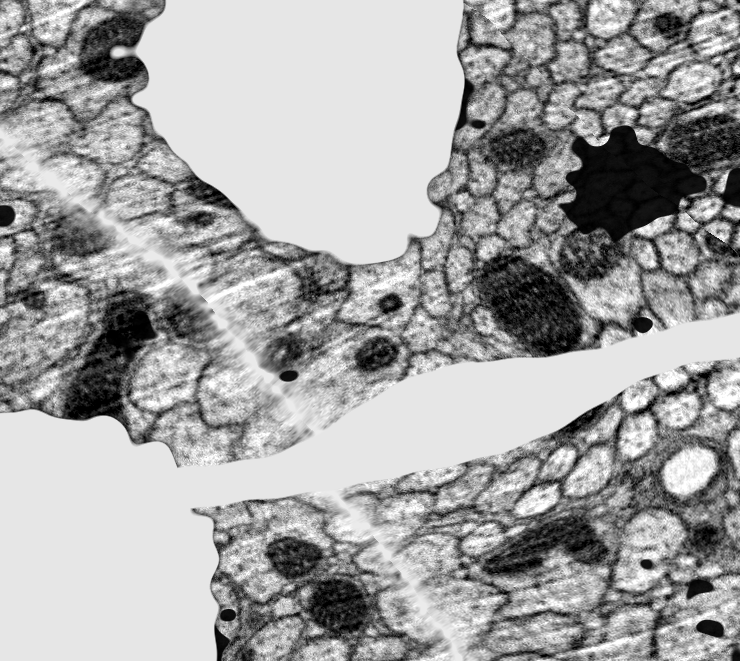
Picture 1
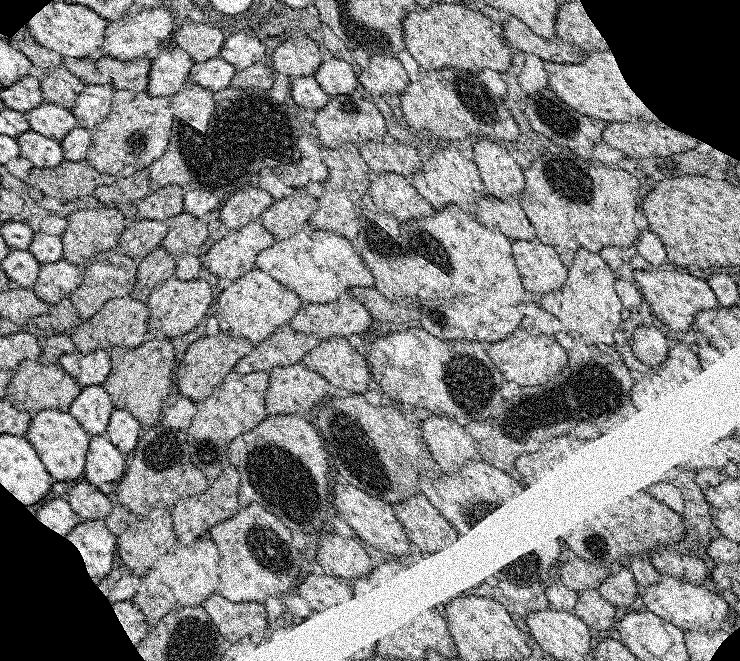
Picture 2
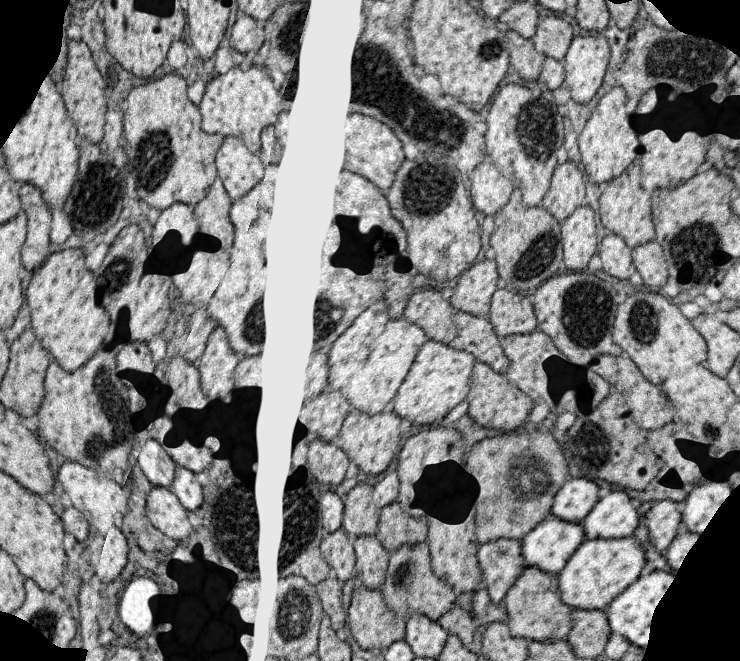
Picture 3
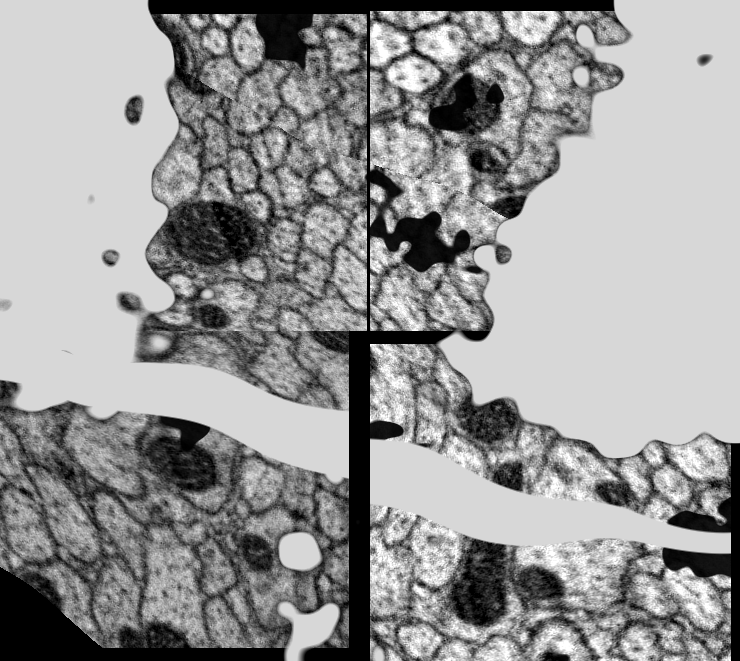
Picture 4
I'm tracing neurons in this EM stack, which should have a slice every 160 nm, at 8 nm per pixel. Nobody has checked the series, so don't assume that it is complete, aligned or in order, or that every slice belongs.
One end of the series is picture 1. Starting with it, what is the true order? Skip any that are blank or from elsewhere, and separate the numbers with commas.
1, 3, 2, 4

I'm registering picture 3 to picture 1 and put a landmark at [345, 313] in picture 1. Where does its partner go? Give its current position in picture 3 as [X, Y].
[380, 302]

